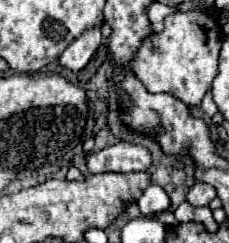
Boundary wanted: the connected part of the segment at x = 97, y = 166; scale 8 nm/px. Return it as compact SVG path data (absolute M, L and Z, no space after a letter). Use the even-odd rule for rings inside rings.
M120 141L112 147L106 147L96 153L86 153L86 167L90 173L102 173L102 171L148 171L152 163L152 153L134 143Z

